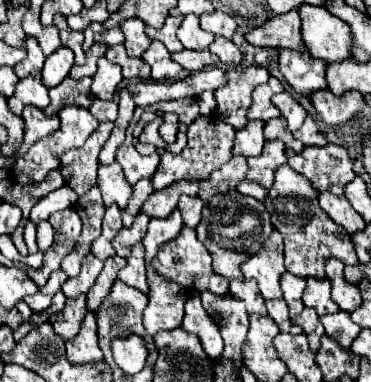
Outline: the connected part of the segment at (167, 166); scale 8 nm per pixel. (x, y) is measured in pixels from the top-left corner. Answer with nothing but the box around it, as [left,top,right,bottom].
[153,116,235,190]

